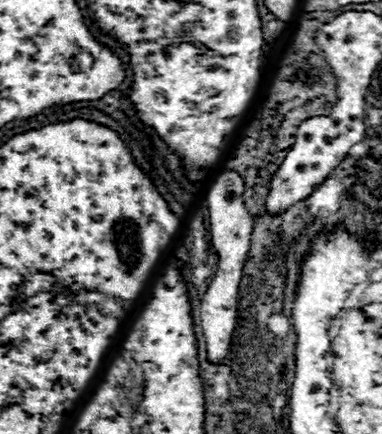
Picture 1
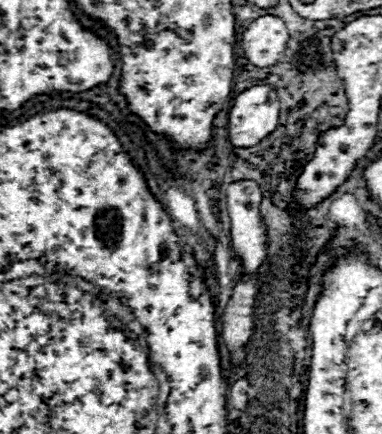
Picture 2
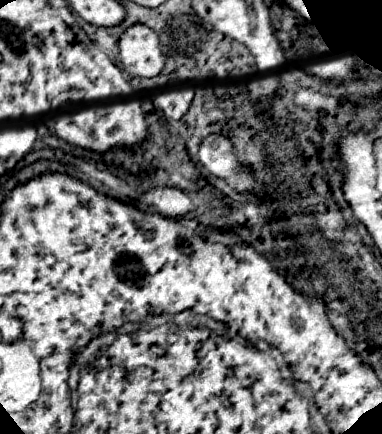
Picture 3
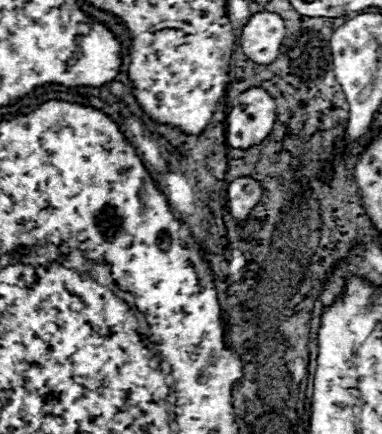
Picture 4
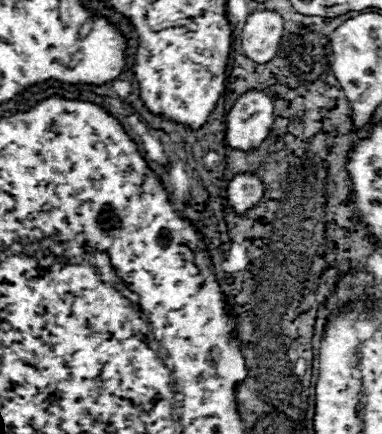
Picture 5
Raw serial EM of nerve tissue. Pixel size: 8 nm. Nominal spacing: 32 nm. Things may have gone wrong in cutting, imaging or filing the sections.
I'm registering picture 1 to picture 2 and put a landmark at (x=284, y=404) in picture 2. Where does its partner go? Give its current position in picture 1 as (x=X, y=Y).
(x=271, y=397)

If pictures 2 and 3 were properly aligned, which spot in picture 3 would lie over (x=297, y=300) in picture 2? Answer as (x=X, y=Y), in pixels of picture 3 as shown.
(x=322, y=200)

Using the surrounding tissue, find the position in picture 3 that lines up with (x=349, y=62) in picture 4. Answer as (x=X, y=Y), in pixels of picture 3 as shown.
(x=221, y=12)

